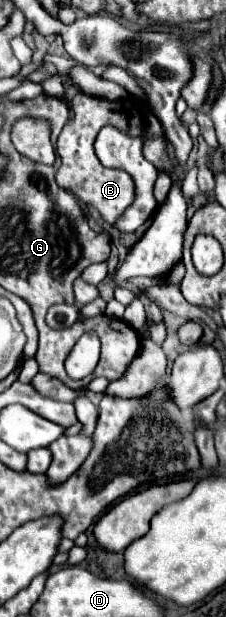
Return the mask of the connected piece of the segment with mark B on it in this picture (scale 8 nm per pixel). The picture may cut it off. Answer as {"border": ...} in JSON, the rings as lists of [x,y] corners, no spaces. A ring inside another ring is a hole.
{"border":[[[75,94],[71,100],[71,116],[65,122],[59,136],[61,168],[57,174],[57,184],[73,192],[85,204],[95,206],[107,224],[115,224],[121,218],[121,214],[127,210],[127,206],[131,206],[135,200],[135,182],[125,170],[107,170],[95,156],[93,142],[101,126],[115,126],[129,136],[139,136],[139,130],[143,130],[141,106],[133,104],[131,100],[111,102],[105,98]]]}

